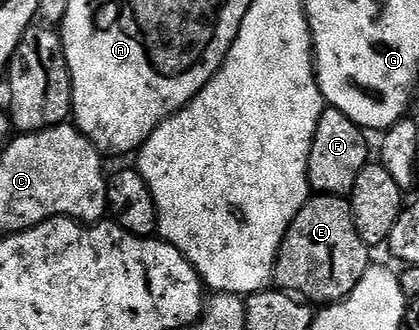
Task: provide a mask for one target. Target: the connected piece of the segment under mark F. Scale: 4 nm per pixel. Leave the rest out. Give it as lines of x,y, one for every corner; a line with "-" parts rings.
325,108
314,131
308,160
308,184
313,194
326,197
348,197
351,194
358,171
362,171
362,167
370,161
368,141
364,137
367,137
365,130
342,115
342,111

